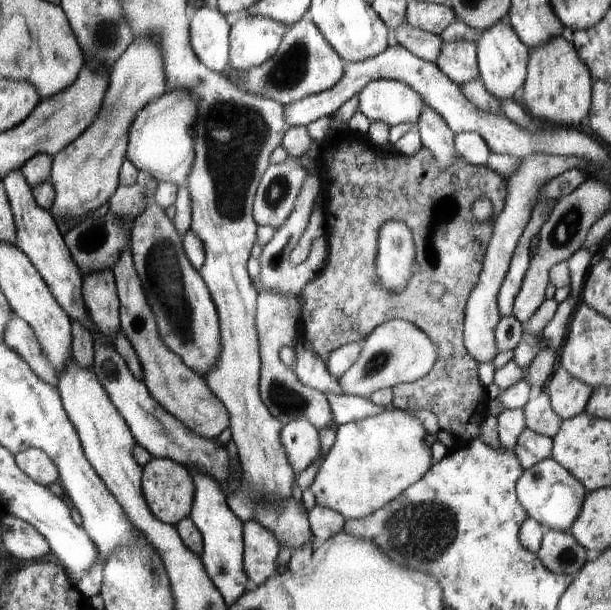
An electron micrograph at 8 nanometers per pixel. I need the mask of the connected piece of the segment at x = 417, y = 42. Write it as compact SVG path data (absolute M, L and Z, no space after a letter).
M407 22L392 32L390 37L393 42L406 48L417 58L432 63L437 62L437 58L441 54L441 46L444 43L439 35L420 28L413 28Z

